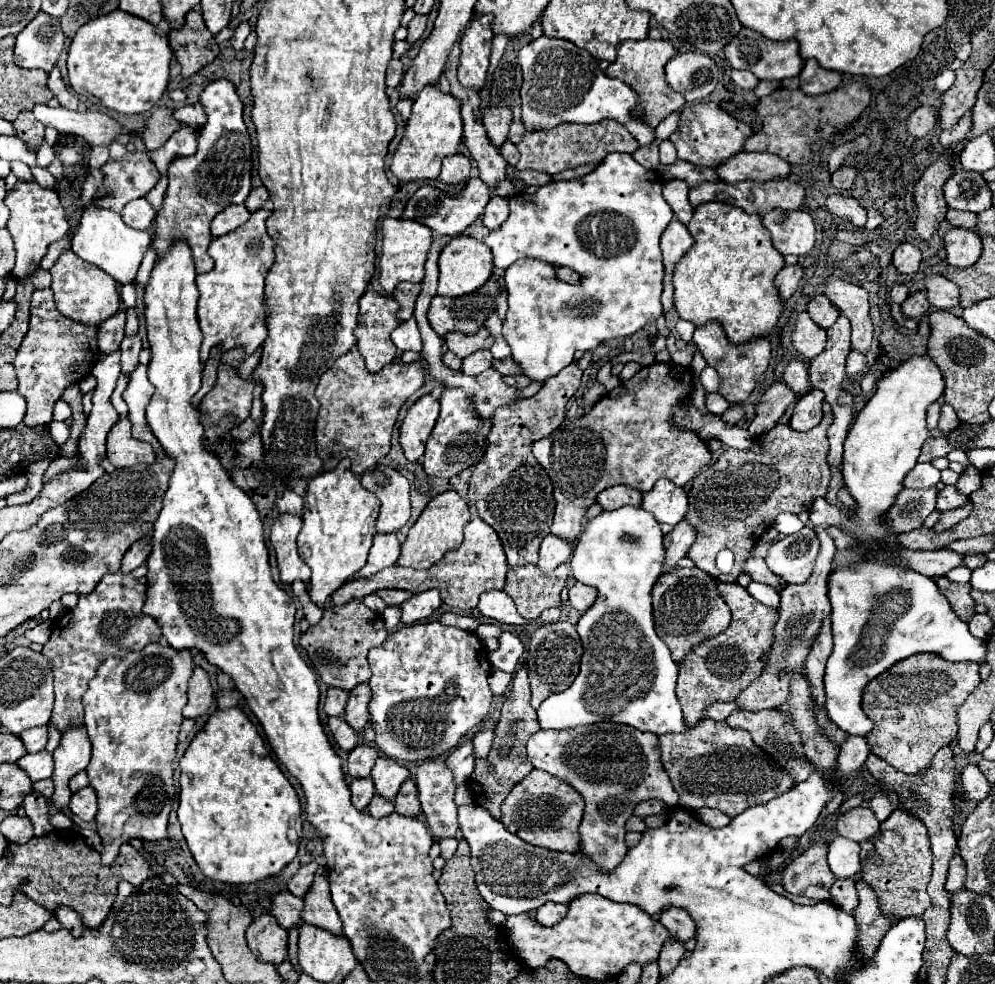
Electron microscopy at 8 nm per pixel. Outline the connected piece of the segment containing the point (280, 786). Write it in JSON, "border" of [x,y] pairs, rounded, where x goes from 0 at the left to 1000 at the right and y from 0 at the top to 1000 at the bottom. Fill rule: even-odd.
{"border":[[[226,720],[226,722],[216,722],[208,736],[204,738],[204,742],[194,750],[194,754],[190,756],[190,760],[186,762],[184,770],[180,772],[180,821],[178,821],[178,829],[180,829],[180,837],[184,841],[184,850],[188,854],[188,860],[194,868],[194,872],[198,874],[202,886],[212,892],[212,894],[220,894],[220,896],[232,896],[232,898],[250,898],[250,896],[258,896],[264,892],[270,892],[274,888],[278,888],[284,880],[288,880],[296,868],[298,868],[298,860],[301,860],[301,848],[303,848],[303,817],[298,811],[298,805],[294,803],[294,799],[290,797],[290,793],[284,789],[284,785],[280,783],[278,774],[270,768],[264,750],[258,746],[258,740],[254,738],[254,734],[250,732],[250,728],[242,722],[242,720]]]}

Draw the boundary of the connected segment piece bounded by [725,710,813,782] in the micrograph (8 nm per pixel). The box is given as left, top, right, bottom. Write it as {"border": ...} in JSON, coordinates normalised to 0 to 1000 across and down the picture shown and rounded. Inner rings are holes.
{"border":[[[739,722],[731,732],[729,732],[735,740],[747,740],[755,746],[757,754],[767,760],[769,764],[773,764],[779,774],[783,774],[789,783],[795,785],[795,789],[801,795],[811,793],[811,789],[817,785],[815,774],[809,770],[807,766],[807,756],[805,756],[805,748],[803,744],[799,744],[797,736],[783,724],[783,722],[767,722],[767,724],[751,724],[751,722]]]}

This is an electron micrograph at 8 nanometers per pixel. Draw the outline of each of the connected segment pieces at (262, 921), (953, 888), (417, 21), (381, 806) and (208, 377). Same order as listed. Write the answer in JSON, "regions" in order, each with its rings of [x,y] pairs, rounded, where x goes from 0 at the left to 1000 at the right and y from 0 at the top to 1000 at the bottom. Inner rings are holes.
{"regions":[[[[264,929],[248,943],[250,965],[262,976],[282,980],[288,974],[288,945],[272,929]]],[[[960,868],[956,872],[956,878],[954,878],[954,888],[952,888],[950,902],[954,907],[962,907],[962,904],[968,902],[968,896],[970,896],[970,876],[964,868]]],[[[417,16],[417,18],[411,22],[411,37],[409,37],[409,43],[411,43],[411,45],[417,45],[417,43],[425,37],[427,24],[429,24],[429,16]]],[[[377,807],[375,813],[373,813],[373,817],[369,819],[369,823],[371,823],[371,827],[373,827],[375,831],[385,831],[385,829],[389,829],[389,827],[395,827],[395,825],[397,825],[397,819],[395,819],[393,813]]],[[[216,356],[216,358],[212,360],[212,364],[208,366],[208,370],[206,370],[206,376],[204,376],[204,388],[202,388],[200,398],[196,400],[196,415],[200,413],[200,409],[204,407],[204,402],[214,394],[214,390],[216,390],[216,386],[218,386],[218,372],[220,372],[220,364],[222,364],[222,358],[220,358],[220,356]]]]}

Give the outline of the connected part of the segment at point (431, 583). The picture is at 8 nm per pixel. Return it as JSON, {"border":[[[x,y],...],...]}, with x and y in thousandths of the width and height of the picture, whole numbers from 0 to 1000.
{"border":[[[475,524],[469,535],[471,537],[467,539],[467,549],[465,549],[463,557],[449,561],[449,569],[441,569],[431,579],[413,579],[413,577],[405,577],[405,575],[397,573],[393,577],[387,577],[385,581],[379,581],[377,585],[369,585],[369,587],[359,585],[359,589],[351,589],[349,593],[345,593],[345,598],[341,598],[341,602],[337,602],[337,606],[333,606],[333,612],[347,614],[355,608],[365,608],[365,606],[375,604],[385,598],[403,598],[403,600],[411,600],[413,604],[421,604],[425,600],[439,598],[449,616],[461,618],[461,620],[477,618],[481,612],[481,606],[485,602],[506,600],[508,583],[510,583],[512,575],[508,569],[504,549],[491,533],[487,533],[483,526]]]}

